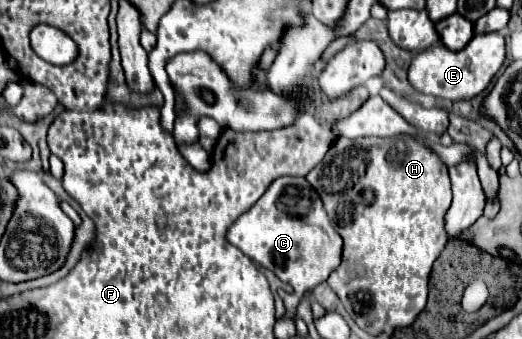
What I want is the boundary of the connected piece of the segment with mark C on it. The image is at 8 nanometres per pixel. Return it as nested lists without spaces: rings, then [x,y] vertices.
[[[305,177],[275,179],[251,209],[229,225],[225,237],[253,263],[273,271],[283,283],[289,283],[299,297],[323,283],[341,263],[341,237],[331,227],[317,191]]]

